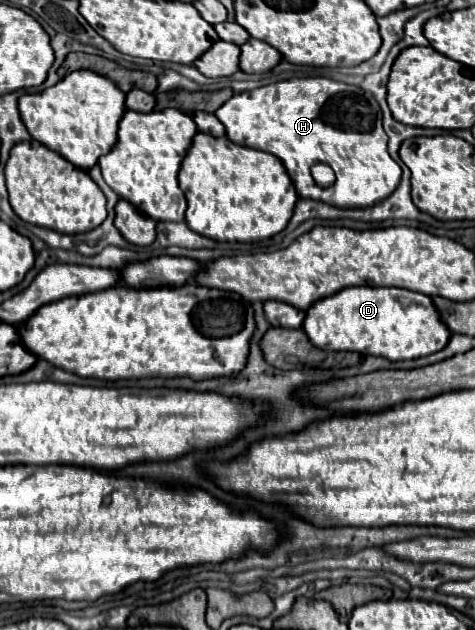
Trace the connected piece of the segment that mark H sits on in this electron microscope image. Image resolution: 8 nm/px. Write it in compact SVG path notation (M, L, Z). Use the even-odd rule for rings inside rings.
M291 78L255 88L251 92L235 94L215 112L215 116L225 126L225 134L231 142L277 156L287 168L287 174L301 198L313 198L341 208L359 208L365 196L365 206L375 206L377 202L385 200L401 180L401 168L387 152L387 134L381 126L381 108L373 94L359 86L335 82L331 78ZM317 162L333 168L337 176L333 186L321 188L315 184L311 178L311 166Z

